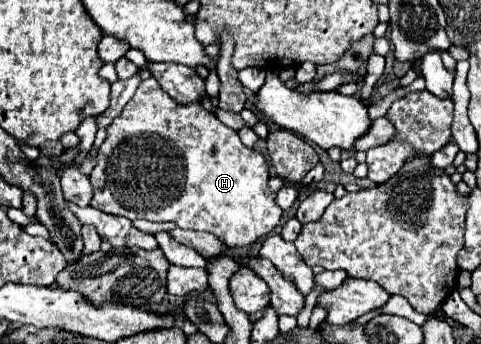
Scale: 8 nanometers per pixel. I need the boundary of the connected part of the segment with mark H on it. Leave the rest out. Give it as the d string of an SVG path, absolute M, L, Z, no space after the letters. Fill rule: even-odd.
M154 77L142 81L128 101L124 111L108 125L106 141L98 149L98 163L92 169L90 181L94 187L92 207L122 215L130 221L174 221L180 229L208 231L228 243L240 247L268 235L282 217L282 209L274 203L274 193L268 189L268 165L264 157L242 145L238 133L226 127L218 117L200 103L180 105L164 93Z

